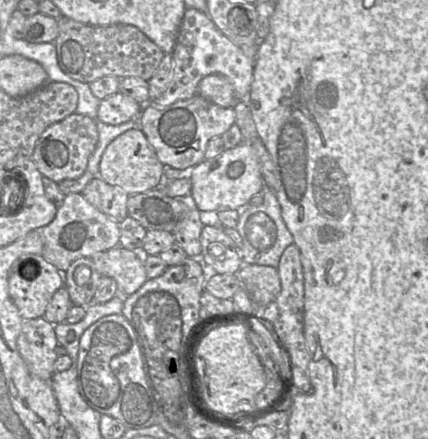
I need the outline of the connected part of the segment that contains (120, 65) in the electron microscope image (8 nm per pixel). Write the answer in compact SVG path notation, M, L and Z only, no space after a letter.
M65 16L58 20L55 40L58 64L69 77L91 83L104 76L140 77L147 82L157 70L164 52L133 25L93 26Z

